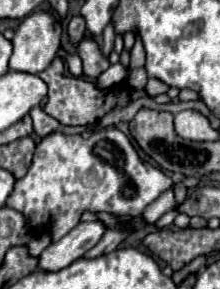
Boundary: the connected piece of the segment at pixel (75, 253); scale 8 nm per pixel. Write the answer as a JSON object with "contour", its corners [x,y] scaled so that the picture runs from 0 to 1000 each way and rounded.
{"contour":[[[368,768],[314,810],[295,810],[268,837],[241,837],[177,886],[177,934],[195,941],[268,941],[305,927],[323,907],[368,893],[395,865],[414,865],[450,824],[468,817],[468,768]]]}

